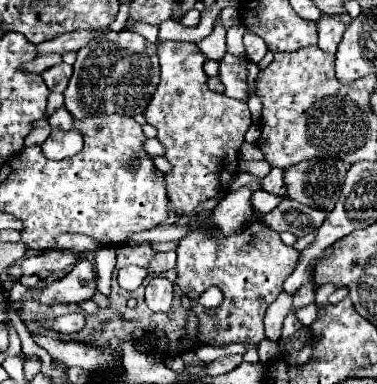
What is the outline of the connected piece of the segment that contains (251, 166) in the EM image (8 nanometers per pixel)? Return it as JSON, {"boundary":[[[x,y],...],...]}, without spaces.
{"boundary":[[[238,161],[238,171],[244,171],[244,173],[250,173],[250,175],[256,175],[256,177],[264,177],[270,173],[270,163],[266,161]]]}

